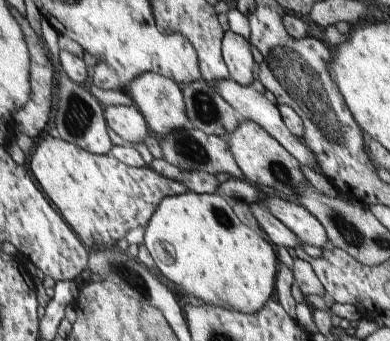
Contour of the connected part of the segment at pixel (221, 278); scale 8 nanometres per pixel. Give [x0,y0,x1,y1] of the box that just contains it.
[143,193,277,314]

